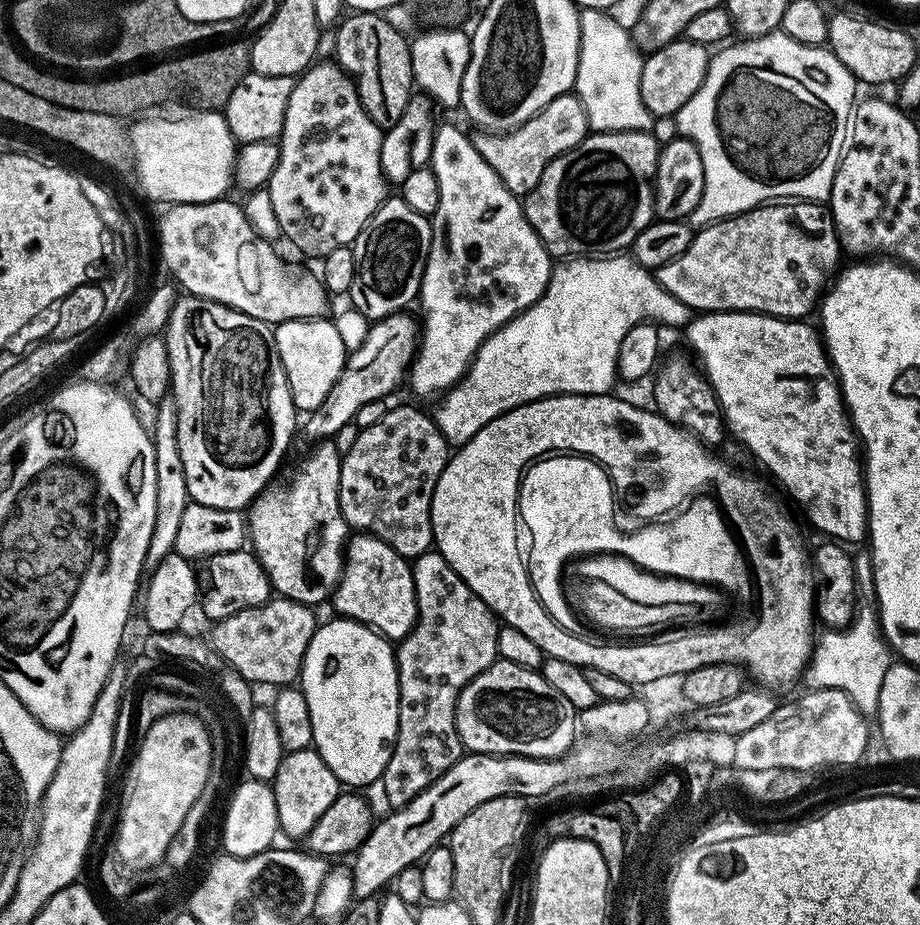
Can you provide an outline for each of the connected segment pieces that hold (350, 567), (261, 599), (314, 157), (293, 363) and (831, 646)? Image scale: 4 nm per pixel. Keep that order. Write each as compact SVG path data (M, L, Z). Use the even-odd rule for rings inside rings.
M356 534L344 549L344 573L334 593L334 605L341 617L374 628L385 640L405 640L416 625L416 591L412 566L377 536Z
M251 550L214 553L199 565L198 608L209 616L209 621L225 620L247 608L261 608L268 603L273 592L266 570Z
M330 60L320 63L311 65L296 80L278 138L278 166L266 185L271 212L277 215L278 230L296 249L316 260L322 260L333 250L353 245L388 196L388 183L381 170L383 129L366 114L356 84L344 69Z
M328 318L287 320L275 325L274 331L278 358L284 367L297 413L307 414L318 410L318 406L326 402L326 394L334 390L334 382L338 382L346 359L346 351L335 323Z
M871 599L863 600L859 601L849 626L839 630L822 631L824 633L821 634L820 641L815 641L811 649L811 659L802 673L802 680L808 683L809 689L837 688L842 690L852 699L859 712L863 712L865 717L872 718L876 715L878 694L882 690L882 678L886 678L886 670L890 663L890 649L887 640L884 639L884 632L880 628L880 618L875 603Z

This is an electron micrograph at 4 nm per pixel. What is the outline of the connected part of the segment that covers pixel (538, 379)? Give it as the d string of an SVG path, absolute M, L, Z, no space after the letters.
M616 254L611 258L568 258L563 262L557 263L553 267L546 290L542 294L542 298L538 298L538 302L534 302L525 312L518 313L517 316L509 324L504 324L494 334L490 334L490 338L486 338L486 342L482 342L482 346L476 351L476 357L472 359L472 364L468 368L466 375L452 387L452 391L445 392L440 404L434 411L434 419L438 430L448 440L449 445L459 446L470 442L470 438L474 438L474 434L478 434L478 430L482 430L482 426L486 426L490 422L494 422L494 418L498 418L502 414L506 414L510 410L514 410L523 404L529 404L535 400L541 400L547 396L602 396L613 391L612 388L618 384L616 367L618 366L618 346L622 342L622 338L626 338L626 330L630 330L634 326L651 322L657 326L665 326L676 328L687 325L688 321L693 319L693 309L688 308L682 302L678 302L678 298L674 298L674 294L670 294L665 288L656 281L655 275L649 269L643 266L628 254Z

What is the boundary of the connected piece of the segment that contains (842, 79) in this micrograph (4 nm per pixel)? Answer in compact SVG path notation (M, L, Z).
M782 30L739 42L741 44L729 43L721 47L717 51L721 52L709 59L702 86L698 86L694 98L675 114L677 133L683 139L692 140L702 158L702 198L686 217L687 223L696 230L769 202L827 201L850 136L858 81L832 51L824 46L798 42Z

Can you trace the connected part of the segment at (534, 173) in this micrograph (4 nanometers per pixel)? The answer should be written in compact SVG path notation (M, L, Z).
M565 94L554 98L541 112L534 114L522 126L511 128L508 132L481 132L472 136L472 145L486 158L486 166L502 178L506 190L518 198L523 198L538 186L542 170L554 158L569 152L578 146L590 134L586 110L580 99L574 94Z

